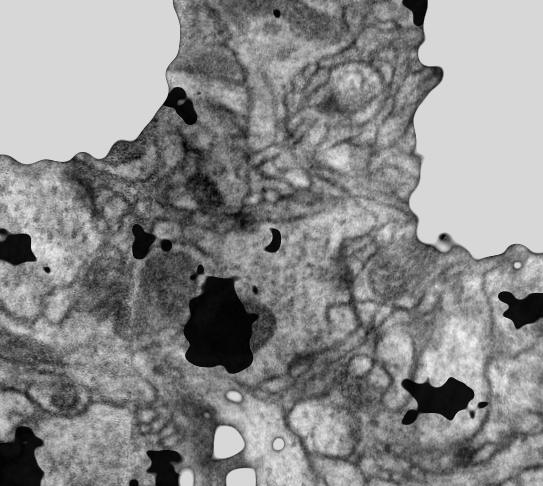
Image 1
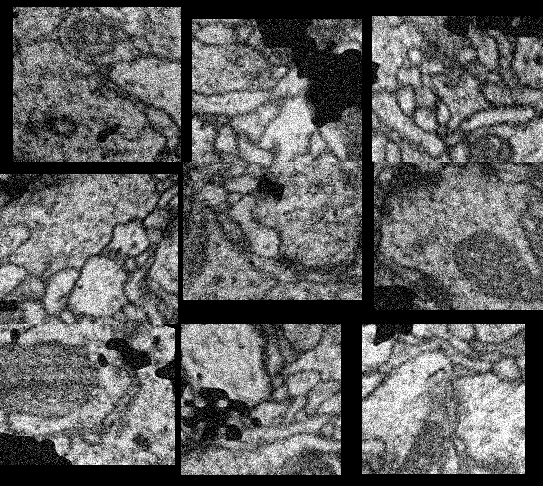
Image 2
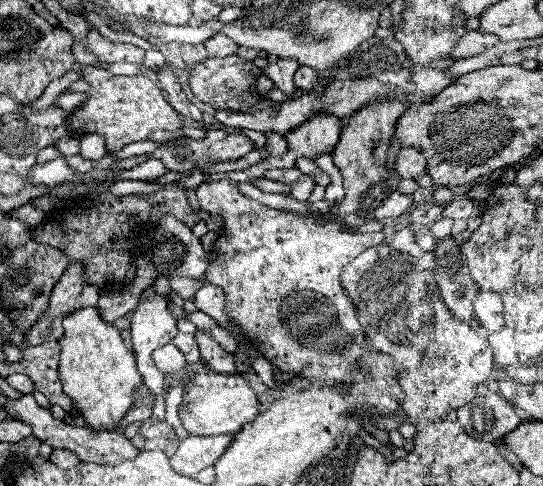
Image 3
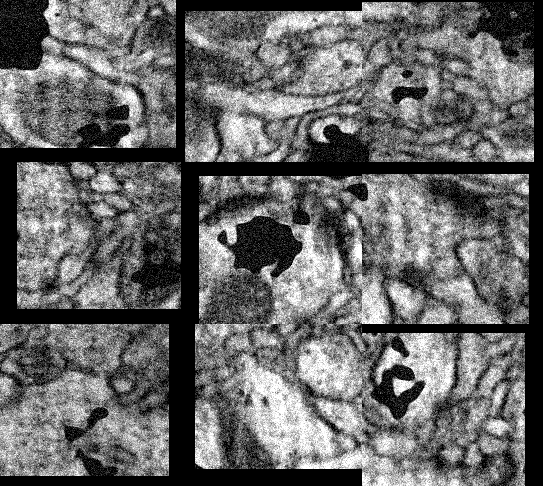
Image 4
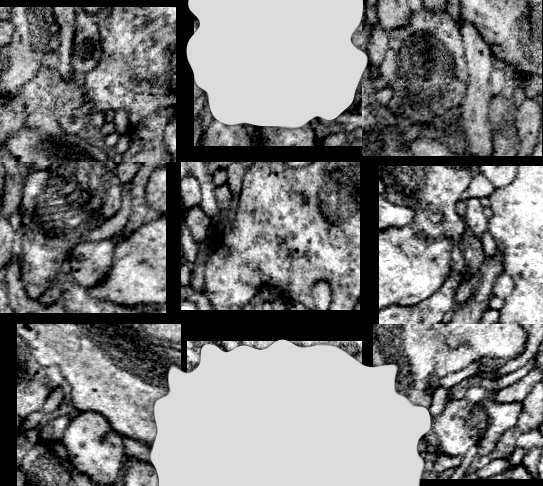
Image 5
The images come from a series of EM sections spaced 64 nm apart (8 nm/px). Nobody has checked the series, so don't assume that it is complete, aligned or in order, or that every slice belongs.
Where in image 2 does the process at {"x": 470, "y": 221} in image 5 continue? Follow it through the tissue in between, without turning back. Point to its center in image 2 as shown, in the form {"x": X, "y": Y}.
{"x": 298, "y": 385}

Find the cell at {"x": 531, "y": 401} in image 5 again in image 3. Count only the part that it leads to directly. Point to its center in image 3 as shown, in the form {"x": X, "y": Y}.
{"x": 221, "y": 146}

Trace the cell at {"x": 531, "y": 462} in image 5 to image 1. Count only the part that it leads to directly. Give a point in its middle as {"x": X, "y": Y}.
{"x": 404, "y": 165}

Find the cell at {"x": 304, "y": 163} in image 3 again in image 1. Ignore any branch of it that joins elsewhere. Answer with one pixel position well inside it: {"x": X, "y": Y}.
{"x": 299, "y": 156}

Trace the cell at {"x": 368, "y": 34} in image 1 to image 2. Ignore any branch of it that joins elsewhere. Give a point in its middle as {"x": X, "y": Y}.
{"x": 213, "y": 34}

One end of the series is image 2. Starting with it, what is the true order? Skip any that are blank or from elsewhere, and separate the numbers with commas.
2, 4, 3, 1, 5

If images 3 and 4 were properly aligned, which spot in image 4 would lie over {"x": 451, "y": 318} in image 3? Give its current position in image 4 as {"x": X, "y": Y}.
{"x": 103, "y": 280}

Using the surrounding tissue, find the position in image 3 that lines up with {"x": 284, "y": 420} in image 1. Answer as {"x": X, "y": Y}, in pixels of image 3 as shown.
{"x": 265, "y": 410}

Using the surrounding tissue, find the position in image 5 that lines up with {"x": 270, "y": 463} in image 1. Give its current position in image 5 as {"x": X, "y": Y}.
{"x": 143, "y": 404}

